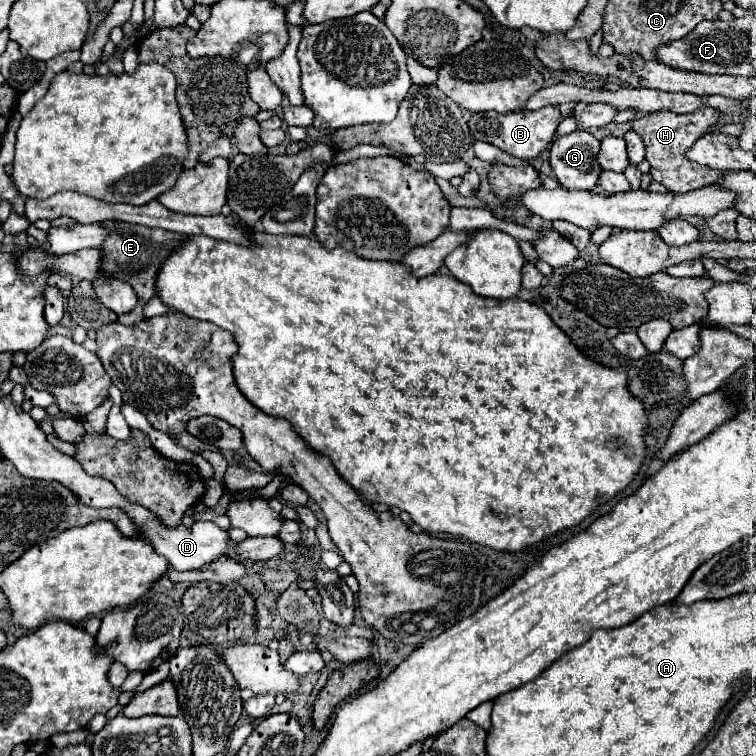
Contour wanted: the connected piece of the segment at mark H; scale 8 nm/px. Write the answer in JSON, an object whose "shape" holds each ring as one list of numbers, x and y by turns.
{"shape":[[701,107,693,113,667,113,667,111,657,111,651,115,645,115,641,119,633,121,633,131,643,139,645,143,645,159,651,165,651,175,655,181,663,183,669,191,673,193,685,193,685,191,695,191,701,189,705,185,717,183,723,173,711,167,703,167,699,163,691,163,685,157,687,147,691,147,691,143,695,143,695,139,699,139,701,135,705,135,709,131,709,127,713,127,719,119,719,111,713,107]]}

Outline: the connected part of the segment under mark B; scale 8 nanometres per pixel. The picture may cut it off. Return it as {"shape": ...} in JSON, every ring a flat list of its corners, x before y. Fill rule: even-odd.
{"shape":[[543,107,539,111,517,111,517,113,507,113,507,115,485,111,485,113,471,115,469,131,475,139,491,143,509,155,515,155,521,159,535,159,545,149,545,145,555,137,559,117,561,113,557,107]]}

